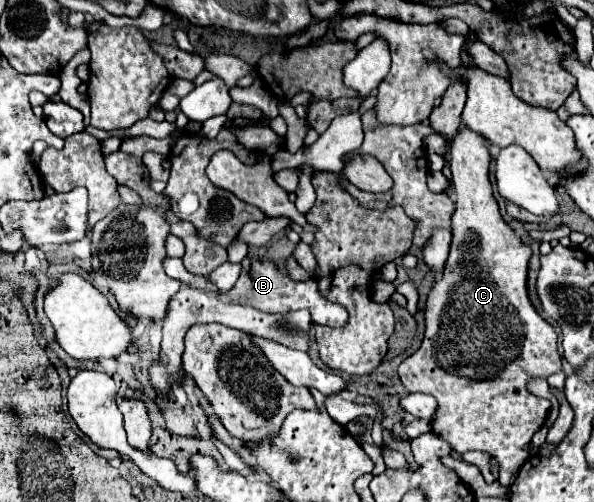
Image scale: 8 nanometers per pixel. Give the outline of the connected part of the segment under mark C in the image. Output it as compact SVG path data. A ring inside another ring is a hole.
M464 126L450 142L450 168L456 194L456 210L452 214L452 244L450 258L442 270L440 280L434 282L428 304L426 304L426 336L422 346L406 358L398 376L408 392L430 394L438 400L438 412L432 422L432 432L446 440L452 450L468 452L480 450L488 452L500 464L500 484L510 486L522 464L528 460L528 444L544 426L546 414L550 410L550 400L534 396L526 384L530 378L548 378L562 370L562 360L556 348L554 328L534 310L526 292L526 274L530 248L514 234L508 222L502 218L498 200L492 192L490 182L490 162L492 154L486 138L482 134ZM484 326L492 332L492 340L480 338L478 328Z

